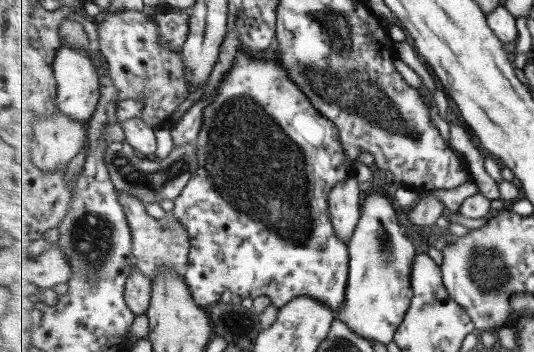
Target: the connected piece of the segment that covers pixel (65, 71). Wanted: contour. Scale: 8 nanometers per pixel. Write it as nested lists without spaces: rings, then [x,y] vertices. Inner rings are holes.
[[[61,44],[57,48],[57,56],[55,56],[55,77],[58,84],[58,107],[62,113],[69,115],[72,119],[77,119],[89,126],[87,119],[94,117],[95,111],[98,109],[100,102],[100,77],[95,68],[95,63],[85,56],[83,52],[69,48],[65,44]]]

